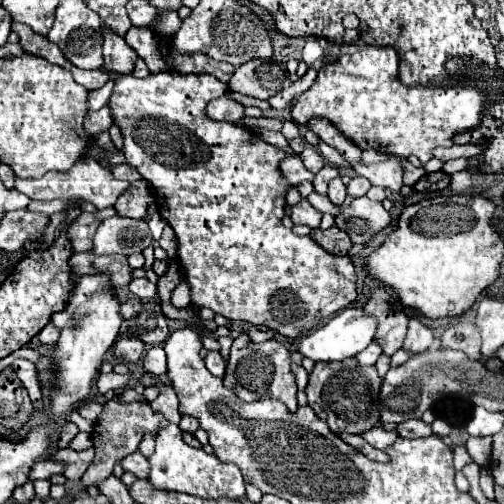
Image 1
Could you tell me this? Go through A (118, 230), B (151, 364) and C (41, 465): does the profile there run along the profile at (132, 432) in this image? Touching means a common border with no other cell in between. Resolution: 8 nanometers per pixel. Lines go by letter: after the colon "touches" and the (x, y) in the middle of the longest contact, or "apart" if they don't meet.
A: apart
B: apart
C: apart

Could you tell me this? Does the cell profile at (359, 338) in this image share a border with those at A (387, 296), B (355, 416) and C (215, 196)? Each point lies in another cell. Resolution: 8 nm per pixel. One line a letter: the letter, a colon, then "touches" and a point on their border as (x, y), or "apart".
A: touches (374, 319)
B: touches (334, 360)
C: touches (340, 310)

